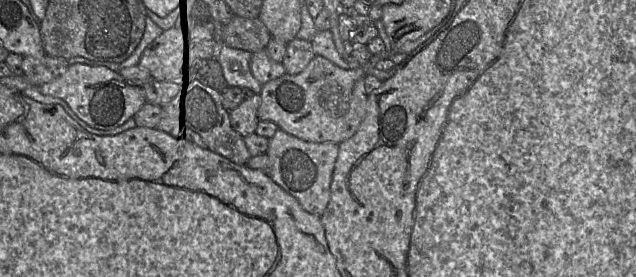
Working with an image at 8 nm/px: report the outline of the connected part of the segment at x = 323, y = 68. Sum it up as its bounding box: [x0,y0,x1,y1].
[259,51,390,144]

